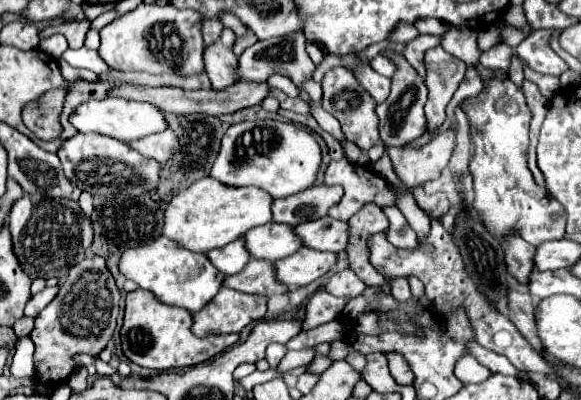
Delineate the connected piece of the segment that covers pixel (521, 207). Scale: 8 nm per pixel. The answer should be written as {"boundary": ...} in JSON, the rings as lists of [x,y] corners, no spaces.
{"boundary":[[[494,70],[494,78],[488,80],[478,96],[466,98],[462,110],[470,120],[474,142],[474,158],[470,162],[470,174],[474,176],[474,208],[482,214],[492,236],[502,240],[506,234],[518,232],[534,246],[564,238],[564,206],[534,182],[526,164],[530,110],[520,86],[508,80],[506,72]]]}

